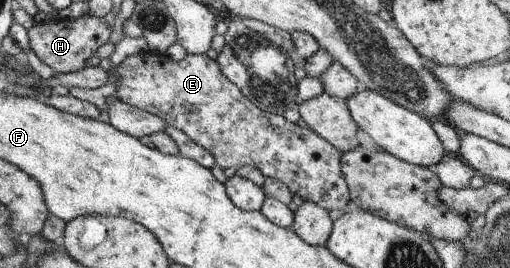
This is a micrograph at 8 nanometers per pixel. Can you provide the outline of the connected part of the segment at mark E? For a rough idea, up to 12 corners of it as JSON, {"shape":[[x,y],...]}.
{"shape":[[140,52],[114,95],[214,164],[254,166],[328,212],[341,152],[268,114],[218,62]]}

